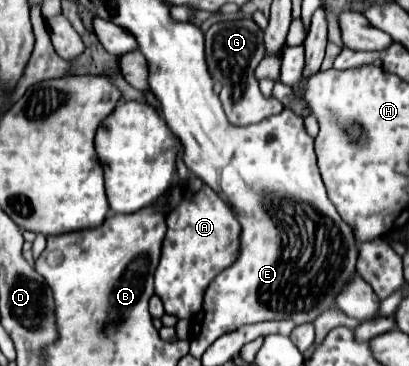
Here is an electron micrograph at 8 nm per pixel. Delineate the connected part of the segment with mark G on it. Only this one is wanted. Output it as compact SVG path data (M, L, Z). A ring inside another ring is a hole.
M253 18L215 22L205 32L207 68L223 84L219 98L221 98L227 118L237 126L259 122L259 120L263 120L271 114L279 114L283 110L283 104L279 100L265 98L259 90L259 82L255 78L255 68L263 56L265 56L263 30L255 24Z

